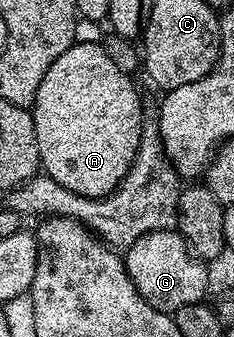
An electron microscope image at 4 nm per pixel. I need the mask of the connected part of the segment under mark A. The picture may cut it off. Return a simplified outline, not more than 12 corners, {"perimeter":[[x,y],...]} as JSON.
{"perimeter":[[75,42],[31,110],[41,170],[105,198],[145,117],[132,75]]}

